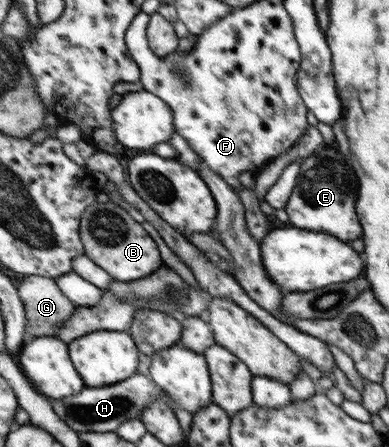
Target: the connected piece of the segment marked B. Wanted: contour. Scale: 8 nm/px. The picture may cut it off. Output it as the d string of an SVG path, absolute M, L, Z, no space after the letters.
M109 202L92 203L81 218L79 232L84 240L85 256L102 270L110 274L114 281L127 283L148 277L163 265L162 256L156 242L144 230L125 207Z

